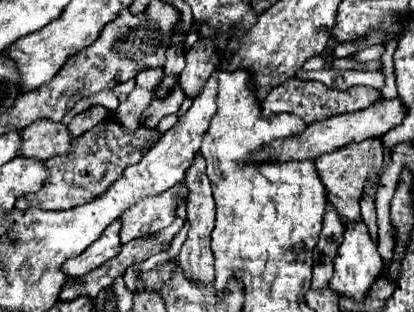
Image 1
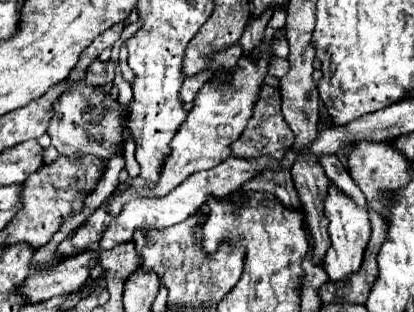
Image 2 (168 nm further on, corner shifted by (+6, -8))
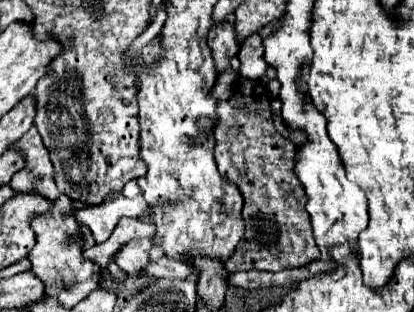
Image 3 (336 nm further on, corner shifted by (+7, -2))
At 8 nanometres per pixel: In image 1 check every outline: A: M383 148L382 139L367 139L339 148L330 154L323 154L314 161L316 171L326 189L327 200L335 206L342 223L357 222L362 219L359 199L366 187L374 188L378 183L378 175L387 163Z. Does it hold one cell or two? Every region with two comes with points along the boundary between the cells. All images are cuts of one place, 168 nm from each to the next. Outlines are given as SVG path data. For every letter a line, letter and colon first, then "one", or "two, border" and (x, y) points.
A: one

